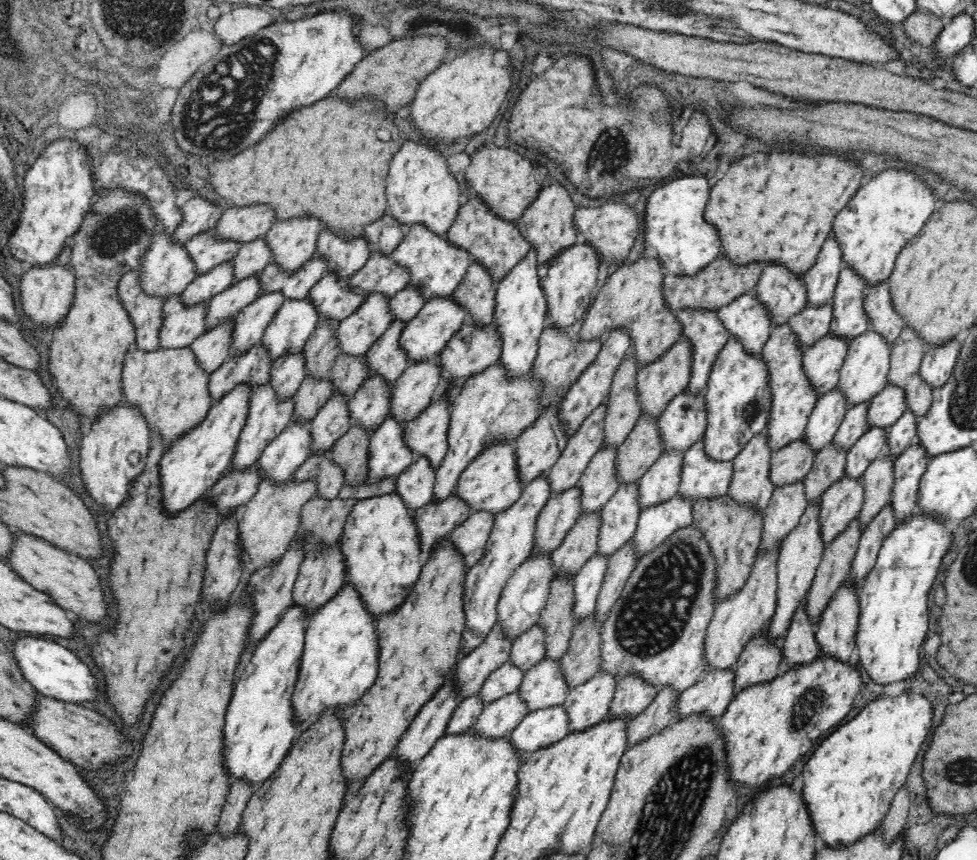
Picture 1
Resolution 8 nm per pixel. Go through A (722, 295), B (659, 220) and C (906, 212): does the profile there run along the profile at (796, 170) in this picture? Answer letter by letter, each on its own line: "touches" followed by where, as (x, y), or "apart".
A: touches (740, 266)
B: touches (711, 224)
C: touches (841, 210)

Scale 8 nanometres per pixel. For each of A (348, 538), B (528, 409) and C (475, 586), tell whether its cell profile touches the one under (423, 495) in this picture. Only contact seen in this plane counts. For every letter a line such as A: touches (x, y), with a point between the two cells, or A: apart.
A: touches (402, 502)
B: touches (432, 487)
C: apart

